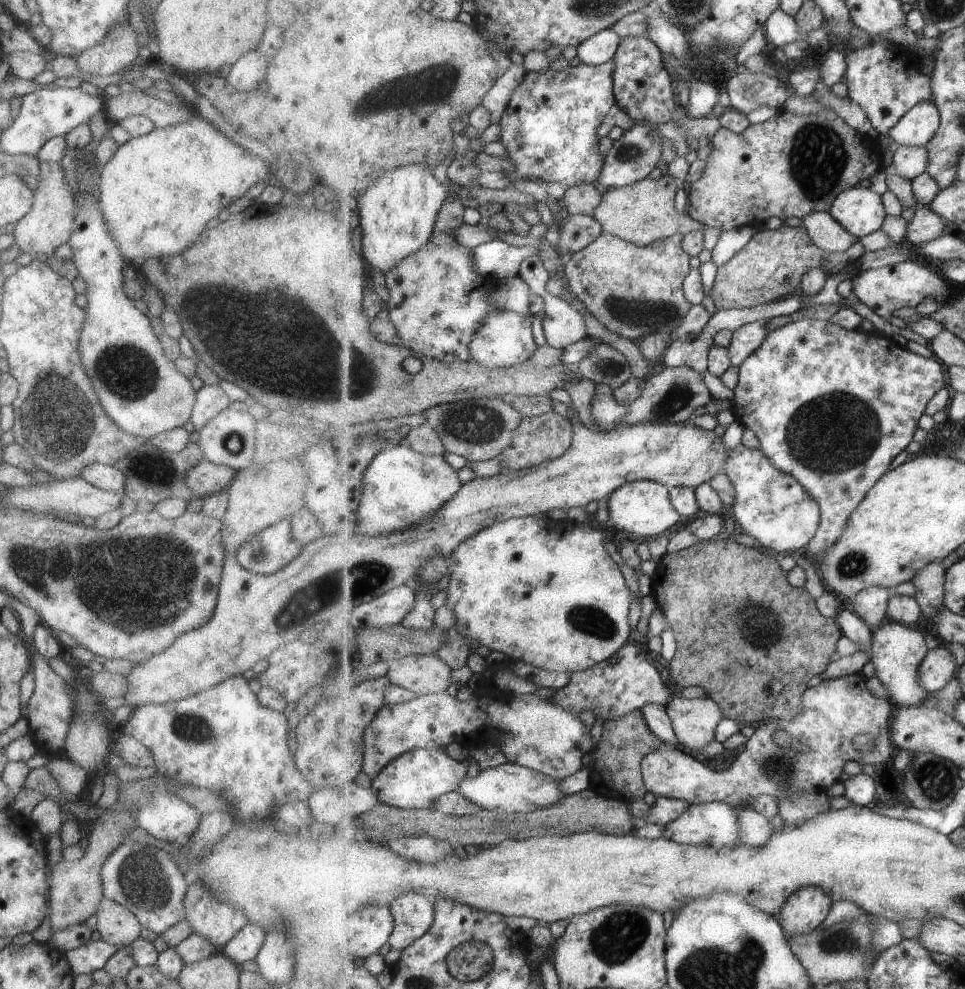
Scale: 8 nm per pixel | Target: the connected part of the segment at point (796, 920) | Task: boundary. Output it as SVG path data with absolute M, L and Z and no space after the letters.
M804 887L791 897L782 910L786 934L801 935L822 928L835 900L822 887Z

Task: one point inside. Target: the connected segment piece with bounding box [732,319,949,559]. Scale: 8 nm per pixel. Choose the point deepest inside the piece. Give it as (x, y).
(834, 407)

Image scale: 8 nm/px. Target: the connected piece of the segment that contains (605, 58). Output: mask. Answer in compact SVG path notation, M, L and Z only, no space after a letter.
M613 28L606 29L582 44L578 49L578 56L589 65L603 65L617 56L623 40L623 36L620 36Z

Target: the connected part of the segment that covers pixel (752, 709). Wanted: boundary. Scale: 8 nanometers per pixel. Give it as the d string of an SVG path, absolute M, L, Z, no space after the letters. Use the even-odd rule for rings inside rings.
M719 540L719 541L699 541L692 547L676 551L675 553L667 553L658 562L658 567L654 577L655 592L654 597L658 602L658 606L664 610L666 616L671 622L671 626L674 630L676 640L678 642L678 649L676 655L671 661L671 674L675 678L677 684L684 688L688 686L702 686L706 689L708 696L718 701L718 704L722 705L725 710L727 718L735 719L742 725L751 724L759 725L761 723L771 721L772 719L782 719L785 721L793 721L799 717L805 710L805 700L803 696L805 692L810 688L810 680L818 674L822 674L830 662L832 662L832 656L836 654L838 650L838 642L840 638L845 636L845 632L839 623L839 620L831 619L830 617L824 616L824 613L819 607L818 599L814 598L805 587L795 587L790 578L790 573L781 564L781 556L770 552L769 550L762 550L762 548L747 547L744 544L740 544L732 540ZM748 628L752 630L766 630L766 632L778 632L778 638L776 638L776 644L770 642L768 638L768 646L764 644L764 650L758 648L758 638L748 638ZM736 693L742 693L744 696L744 702L740 702L740 716L738 716L738 698Z

